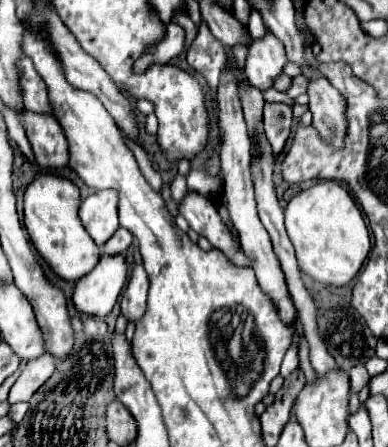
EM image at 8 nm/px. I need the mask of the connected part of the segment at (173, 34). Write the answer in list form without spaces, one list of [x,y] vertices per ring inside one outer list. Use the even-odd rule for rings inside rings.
[[[169,23],[167,31],[165,31],[165,37],[145,49],[145,53],[135,61],[133,71],[137,75],[141,75],[153,63],[157,63],[157,65],[169,63],[173,57],[177,57],[183,51],[183,41],[185,41],[183,27],[179,27],[177,23]]]

